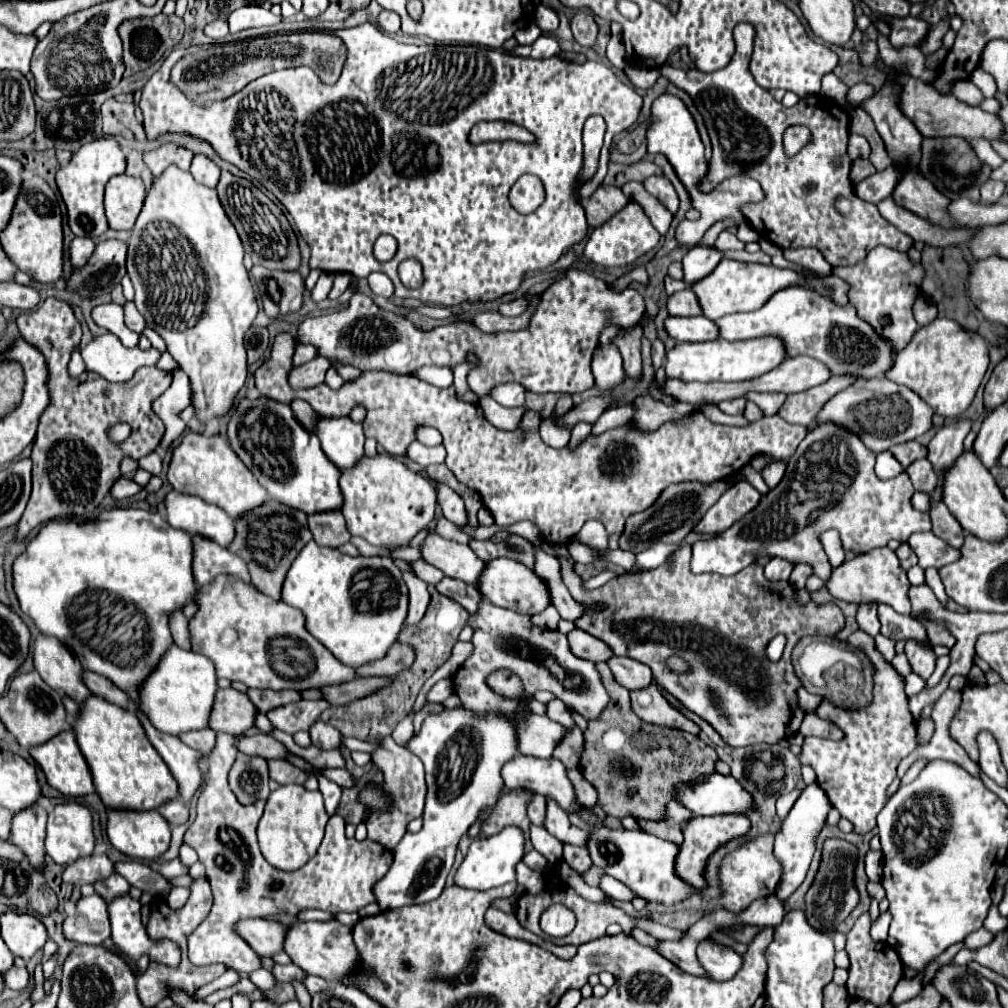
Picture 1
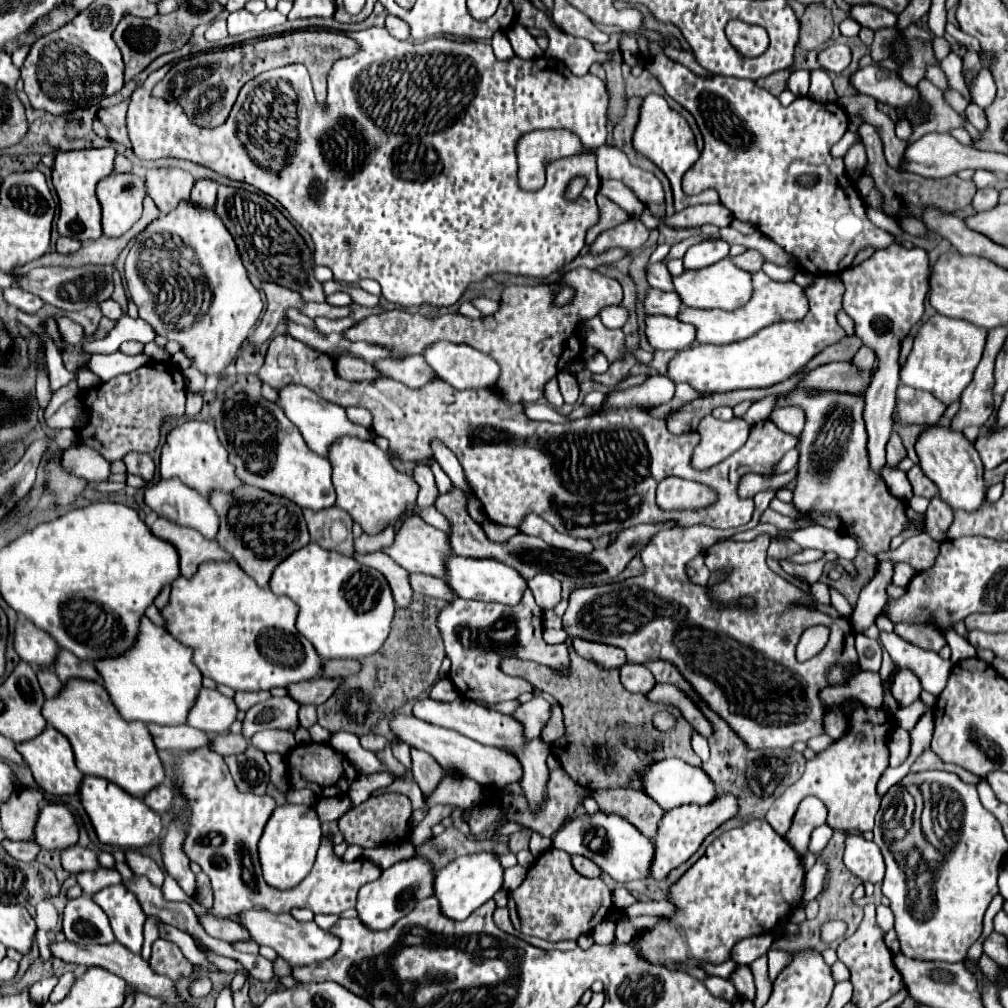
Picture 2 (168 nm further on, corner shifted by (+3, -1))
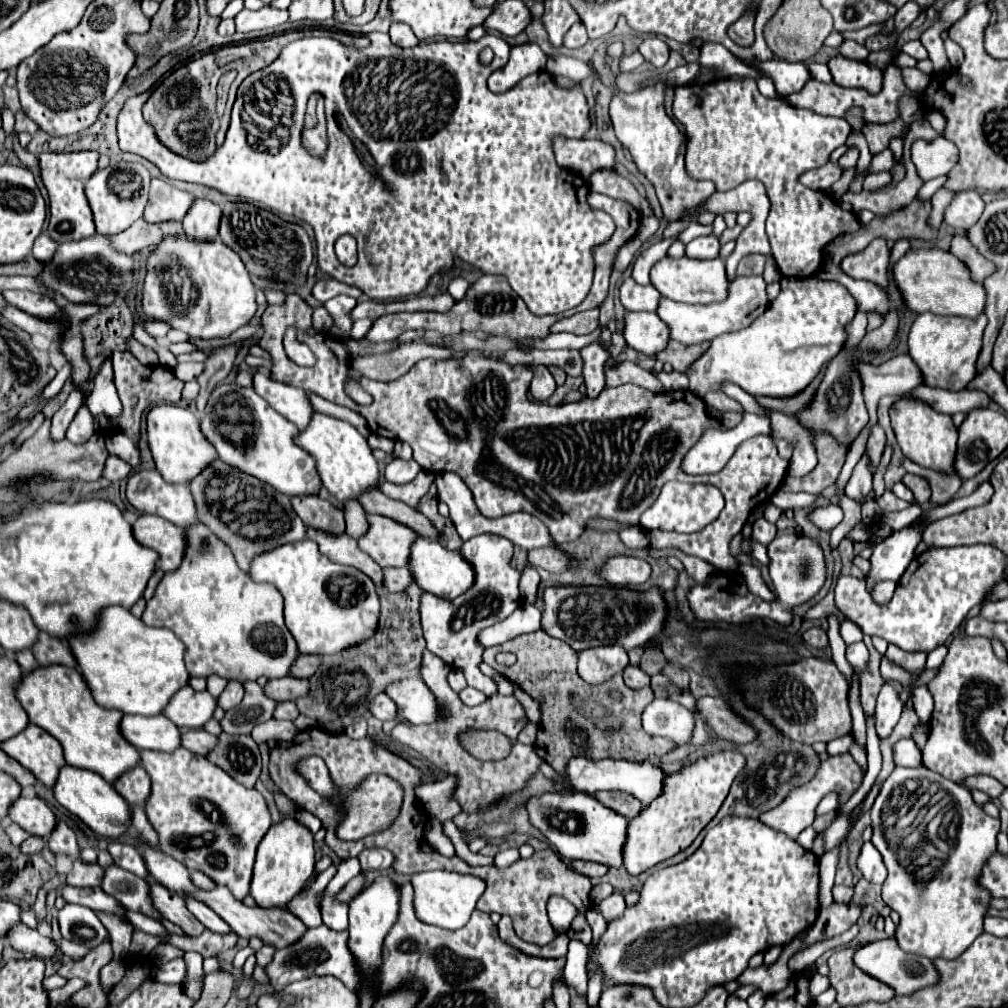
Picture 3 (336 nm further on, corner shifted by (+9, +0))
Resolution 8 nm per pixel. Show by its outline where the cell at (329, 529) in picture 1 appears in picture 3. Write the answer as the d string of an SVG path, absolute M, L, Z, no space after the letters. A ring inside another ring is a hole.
M292 497L292 507L306 529L318 529L332 535L344 533L344 511L320 497Z

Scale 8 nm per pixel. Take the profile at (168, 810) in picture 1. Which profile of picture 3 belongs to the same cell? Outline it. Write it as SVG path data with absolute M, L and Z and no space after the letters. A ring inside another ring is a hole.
M142 767L132 769L130 773L122 775L116 783L114 789L130 803L130 805L146 805L150 791L152 791L152 781L148 773Z

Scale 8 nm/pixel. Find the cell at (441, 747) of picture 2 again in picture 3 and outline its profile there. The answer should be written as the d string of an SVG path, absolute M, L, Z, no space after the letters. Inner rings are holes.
M380 693L378 699L374 699L374 705L370 705L370 713L372 713L376 719L380 719L380 721L398 719L396 703L394 703L386 693Z

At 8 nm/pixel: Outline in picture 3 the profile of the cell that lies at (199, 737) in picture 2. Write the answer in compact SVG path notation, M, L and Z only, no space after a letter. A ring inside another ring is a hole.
M124 715L120 723L122 735L140 751L154 749L154 751L174 751L180 747L180 729L174 725L166 715L158 717L130 717Z

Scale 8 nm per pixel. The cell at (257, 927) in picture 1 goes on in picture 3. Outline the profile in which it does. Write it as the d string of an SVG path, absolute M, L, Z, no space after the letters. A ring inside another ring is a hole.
M150 881L150 887L152 887L150 891L152 891L154 907L164 915L164 919L180 925L192 937L206 931L206 927L186 909L184 899L176 891L172 891L172 889L156 883L156 881Z

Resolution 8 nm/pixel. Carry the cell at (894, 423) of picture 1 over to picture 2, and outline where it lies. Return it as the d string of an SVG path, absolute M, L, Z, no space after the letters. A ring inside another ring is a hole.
M900 384L896 390L896 406L898 416L904 424L920 424L920 426L936 424L946 412L944 402L940 402L936 396L904 384Z

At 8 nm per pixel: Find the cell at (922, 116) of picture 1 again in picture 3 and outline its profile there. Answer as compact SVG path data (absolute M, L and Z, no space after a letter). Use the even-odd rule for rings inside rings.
M834 57L828 61L828 67L834 77L834 83L842 87L864 89L868 93L878 93L878 89L882 89L884 73L878 65L866 61L854 61L846 57Z

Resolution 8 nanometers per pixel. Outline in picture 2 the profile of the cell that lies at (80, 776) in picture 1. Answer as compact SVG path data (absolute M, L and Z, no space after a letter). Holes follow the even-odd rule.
M46 726L42 734L38 734L38 738L32 738L28 742L16 744L16 750L24 756L26 764L30 766L38 786L48 792L48 794L76 794L80 788L80 780L84 778L84 774L76 768L74 764L74 754L70 748L70 742L66 736L62 736L58 730L54 730L52 726Z

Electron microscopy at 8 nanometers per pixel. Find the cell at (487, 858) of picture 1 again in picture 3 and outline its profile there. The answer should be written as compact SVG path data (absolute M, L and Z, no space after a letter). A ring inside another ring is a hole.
M424 871L412 877L414 885L414 907L420 921L442 929L460 929L468 923L480 895L486 889L486 881L474 875L460 875L452 871Z

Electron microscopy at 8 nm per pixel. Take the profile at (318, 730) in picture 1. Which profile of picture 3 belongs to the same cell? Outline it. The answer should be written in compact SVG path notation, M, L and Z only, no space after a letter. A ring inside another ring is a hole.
M286 701L286 703L278 703L276 719L288 719L288 721L294 721L298 715L300 715L300 713L298 713L296 703L290 703L290 701Z

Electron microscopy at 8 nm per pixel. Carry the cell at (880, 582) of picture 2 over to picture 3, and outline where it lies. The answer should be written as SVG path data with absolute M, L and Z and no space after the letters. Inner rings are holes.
M922 525L906 527L872 547L870 571L866 575L866 589L870 593L876 583L902 577L902 573L914 559L916 545L922 541L922 529Z

